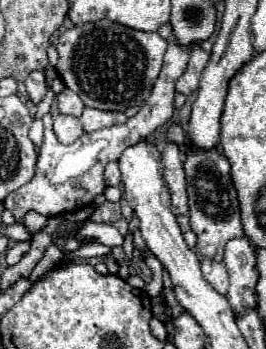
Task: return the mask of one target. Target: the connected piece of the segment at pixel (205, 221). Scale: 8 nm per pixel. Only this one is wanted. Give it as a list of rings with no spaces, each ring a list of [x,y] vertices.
[[[175,122],[167,130],[167,140],[183,148],[185,152],[185,174],[187,174],[187,194],[189,194],[189,222],[191,230],[197,234],[197,250],[205,258],[213,260],[223,260],[223,248],[231,238],[241,238],[243,236],[243,224],[241,224],[241,214],[239,214],[239,200],[237,200],[237,190],[231,180],[231,164],[229,160],[221,154],[219,148],[211,150],[201,150],[193,146],[189,140],[185,128]]]

